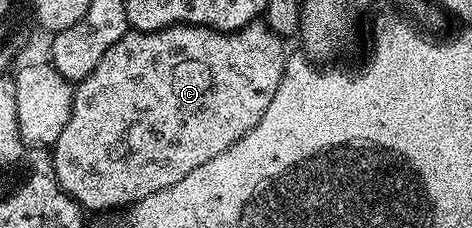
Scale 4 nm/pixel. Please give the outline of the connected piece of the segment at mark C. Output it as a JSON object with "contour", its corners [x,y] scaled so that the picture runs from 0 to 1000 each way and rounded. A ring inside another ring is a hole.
{"contour":[[[553,83],[500,127],[496,145],[468,145],[462,127],[439,123],[436,110],[358,110],[352,127],[331,127],[318,145],[265,145],[261,171],[237,197],[227,241],[218,241],[218,259],[210,259],[201,311],[161,360],[150,522],[142,522],[142,557],[133,557],[125,610],[108,640],[112,746],[125,820],[146,864],[161,873],[174,921],[191,925],[189,917],[244,917],[252,899],[280,908],[311,855],[345,838],[362,820],[362,803],[379,803],[379,785],[388,785],[388,768],[405,768],[413,732],[430,732],[430,715],[472,680],[472,662],[515,610],[515,592],[523,592],[523,575],[538,566],[549,522],[557,522],[557,487],[566,487],[574,434],[583,434],[583,399],[591,399],[591,364],[604,325],[604,197],[597,162]]]}

